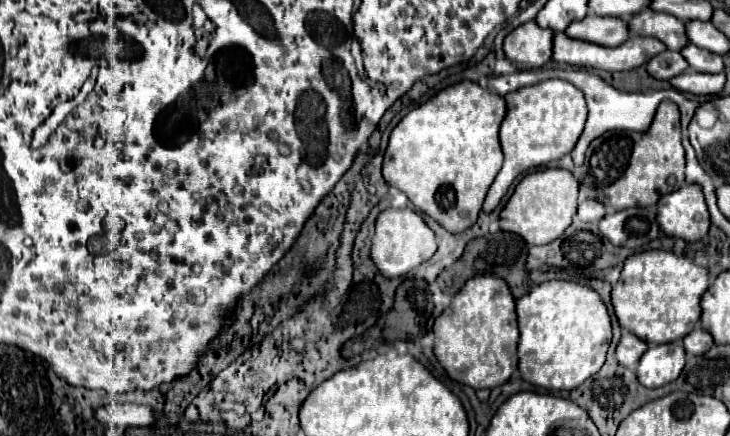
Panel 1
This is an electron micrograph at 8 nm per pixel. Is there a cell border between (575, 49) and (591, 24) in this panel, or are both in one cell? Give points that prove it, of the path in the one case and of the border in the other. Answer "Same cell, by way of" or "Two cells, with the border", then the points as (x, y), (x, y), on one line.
Two cells, with the border (565, 32), (573, 38), (591, 41), (592, 43), (611, 48), (622, 45), (631, 34)

